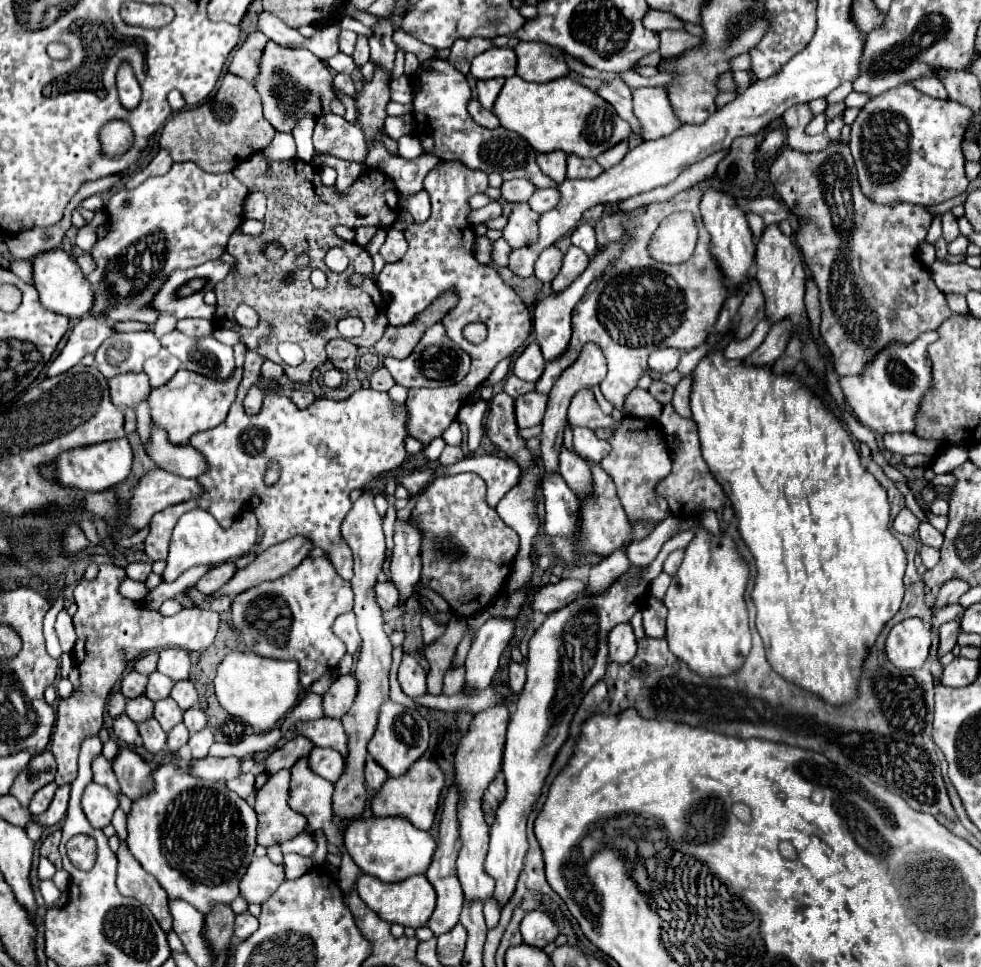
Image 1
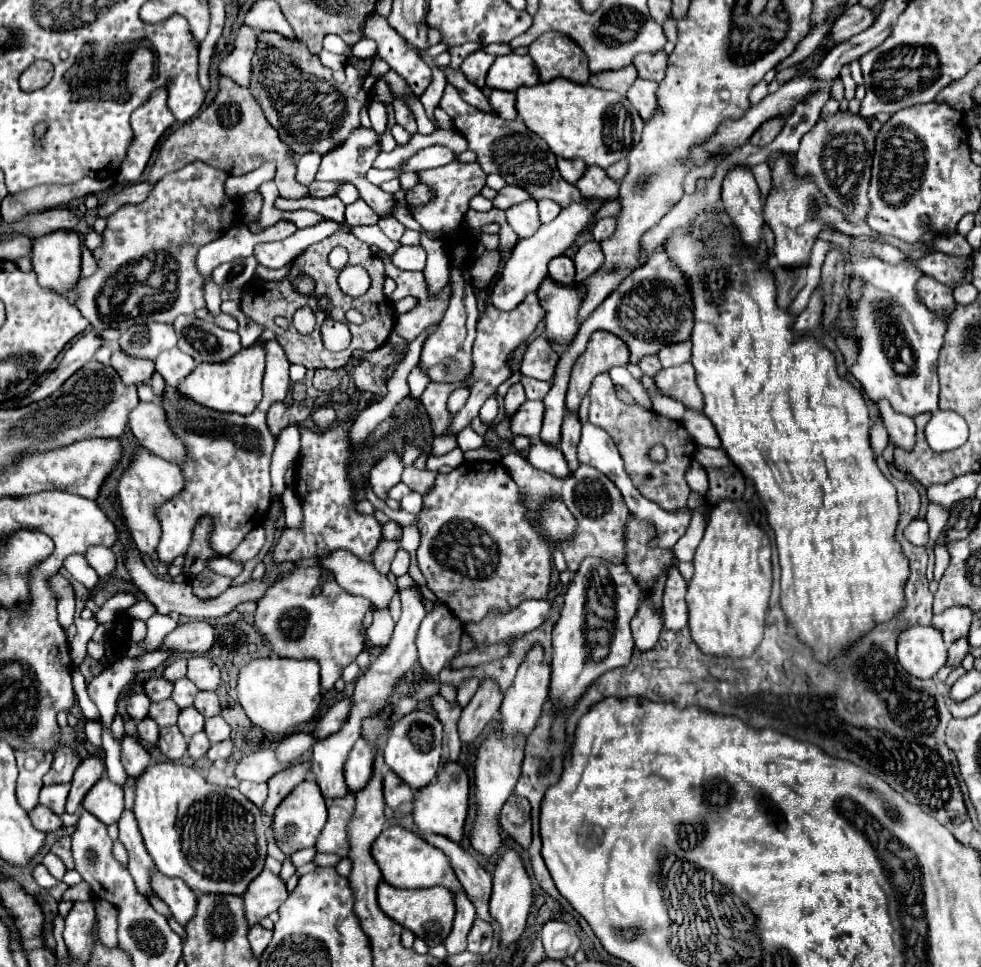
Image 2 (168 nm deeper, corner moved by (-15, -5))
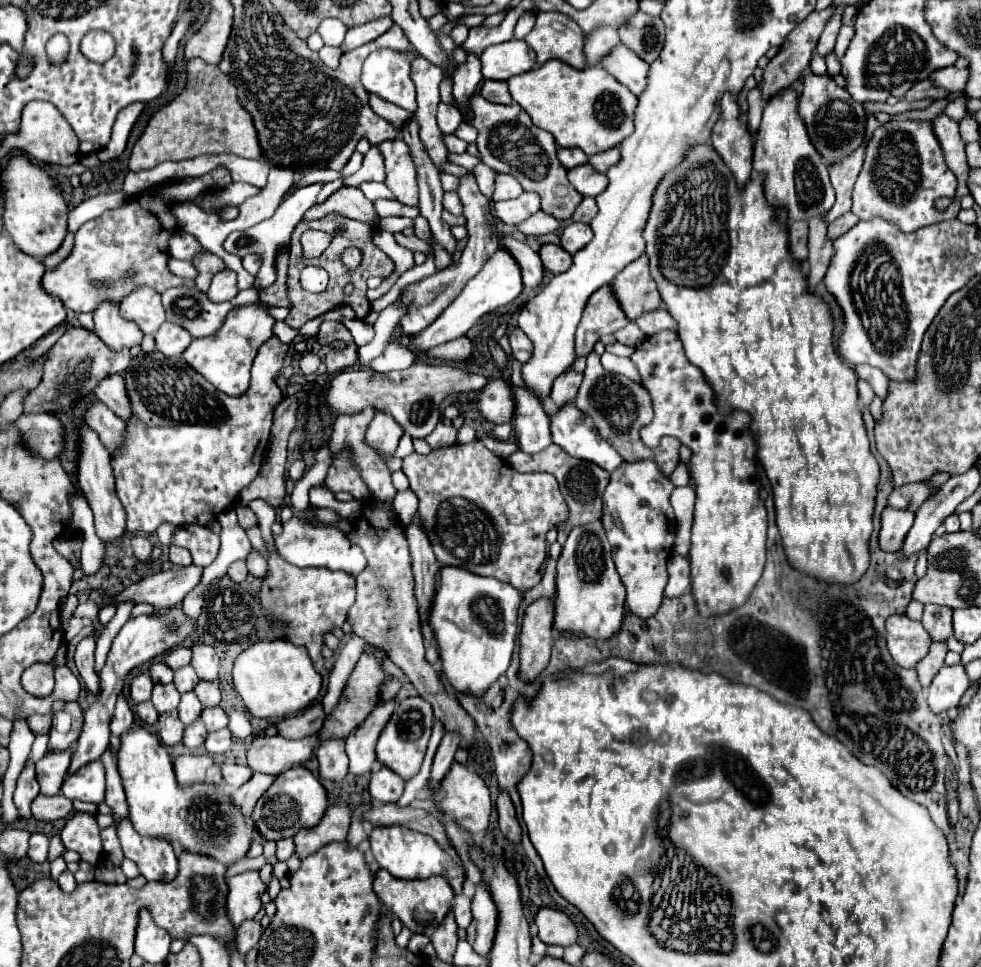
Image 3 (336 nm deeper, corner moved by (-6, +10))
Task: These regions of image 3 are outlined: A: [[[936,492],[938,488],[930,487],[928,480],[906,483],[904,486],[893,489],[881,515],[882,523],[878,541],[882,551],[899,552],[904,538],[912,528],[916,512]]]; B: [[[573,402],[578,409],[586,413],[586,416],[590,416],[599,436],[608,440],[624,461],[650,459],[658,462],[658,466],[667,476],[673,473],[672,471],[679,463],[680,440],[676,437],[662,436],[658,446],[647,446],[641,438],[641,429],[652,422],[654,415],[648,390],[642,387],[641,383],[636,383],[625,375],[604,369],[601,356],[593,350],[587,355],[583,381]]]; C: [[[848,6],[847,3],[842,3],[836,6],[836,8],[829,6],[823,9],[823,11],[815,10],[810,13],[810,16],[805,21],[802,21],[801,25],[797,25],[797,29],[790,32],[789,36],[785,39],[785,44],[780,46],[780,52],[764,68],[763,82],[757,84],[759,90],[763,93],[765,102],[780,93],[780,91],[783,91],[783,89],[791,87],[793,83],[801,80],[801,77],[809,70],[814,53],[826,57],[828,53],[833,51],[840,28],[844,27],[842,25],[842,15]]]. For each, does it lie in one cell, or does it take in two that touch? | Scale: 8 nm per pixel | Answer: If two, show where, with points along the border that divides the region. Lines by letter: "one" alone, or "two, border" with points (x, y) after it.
A: two, border (887, 506), (910, 510), (915, 513)
B: one
C: two, border (835, 8), (821, 30), (814, 49), (815, 52)

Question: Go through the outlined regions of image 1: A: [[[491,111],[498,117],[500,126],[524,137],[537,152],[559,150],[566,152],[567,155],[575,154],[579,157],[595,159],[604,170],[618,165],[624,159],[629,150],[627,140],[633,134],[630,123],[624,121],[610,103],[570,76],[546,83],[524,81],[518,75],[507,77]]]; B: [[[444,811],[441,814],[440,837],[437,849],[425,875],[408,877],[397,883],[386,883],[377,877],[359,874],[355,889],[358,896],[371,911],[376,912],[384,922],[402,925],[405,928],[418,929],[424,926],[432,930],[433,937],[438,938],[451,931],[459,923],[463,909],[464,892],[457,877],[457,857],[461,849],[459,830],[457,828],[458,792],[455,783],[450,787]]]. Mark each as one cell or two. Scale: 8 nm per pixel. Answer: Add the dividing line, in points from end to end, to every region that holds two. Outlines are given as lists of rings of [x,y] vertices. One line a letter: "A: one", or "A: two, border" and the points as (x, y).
A: two, border (626, 142), (618, 142), (594, 158)
B: two, border (425, 875), (435, 890), (436, 895), (436, 902), (427, 920), (427, 925)

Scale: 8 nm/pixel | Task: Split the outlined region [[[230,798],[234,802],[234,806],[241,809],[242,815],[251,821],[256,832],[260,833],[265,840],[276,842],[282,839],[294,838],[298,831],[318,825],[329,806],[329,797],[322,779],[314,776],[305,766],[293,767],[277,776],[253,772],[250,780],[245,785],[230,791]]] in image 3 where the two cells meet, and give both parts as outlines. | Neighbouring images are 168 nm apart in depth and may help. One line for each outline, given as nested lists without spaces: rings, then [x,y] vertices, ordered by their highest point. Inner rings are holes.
[[[296,766],[276,776],[276,780],[272,782],[268,789],[265,789],[265,793],[258,799],[249,821],[253,824],[255,831],[260,833],[265,840],[277,842],[282,839],[294,838],[298,831],[318,825],[328,806],[329,797],[322,779],[314,776],[307,767]]]
[[[253,772],[245,785],[230,791],[230,798],[234,802],[234,806],[241,809],[241,813],[246,819],[250,820],[258,799],[262,797],[265,789],[268,789],[274,780],[276,780],[275,775]]]

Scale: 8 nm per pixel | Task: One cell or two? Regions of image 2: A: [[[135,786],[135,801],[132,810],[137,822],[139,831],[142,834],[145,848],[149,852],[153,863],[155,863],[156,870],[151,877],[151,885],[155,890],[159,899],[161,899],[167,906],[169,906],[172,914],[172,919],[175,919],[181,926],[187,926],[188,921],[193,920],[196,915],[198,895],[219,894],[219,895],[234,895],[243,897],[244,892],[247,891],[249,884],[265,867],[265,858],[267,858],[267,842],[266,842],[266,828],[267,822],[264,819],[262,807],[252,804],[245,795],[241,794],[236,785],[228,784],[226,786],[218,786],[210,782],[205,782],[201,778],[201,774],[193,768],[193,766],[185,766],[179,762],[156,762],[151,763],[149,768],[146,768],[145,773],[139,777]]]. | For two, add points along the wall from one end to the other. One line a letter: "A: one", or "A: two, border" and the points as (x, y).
A: two, border (156, 870), (170, 877), (178, 877), (197, 895)

